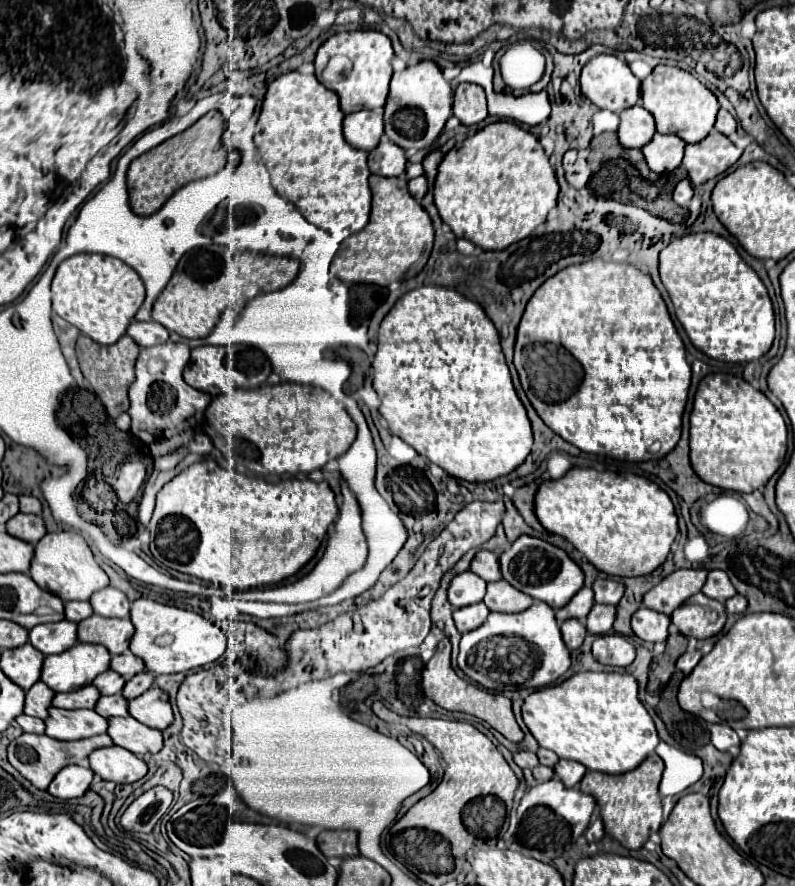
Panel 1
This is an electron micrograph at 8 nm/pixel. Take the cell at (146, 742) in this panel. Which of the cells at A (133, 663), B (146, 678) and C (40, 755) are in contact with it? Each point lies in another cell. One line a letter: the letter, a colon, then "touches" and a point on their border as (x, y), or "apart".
A: apart
B: apart
C: touches (110, 738)

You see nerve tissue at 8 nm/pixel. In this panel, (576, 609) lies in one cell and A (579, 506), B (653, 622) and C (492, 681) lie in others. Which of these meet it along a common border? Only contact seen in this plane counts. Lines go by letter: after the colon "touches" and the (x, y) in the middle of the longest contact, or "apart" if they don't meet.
A: apart
B: apart
C: touches (556, 619)

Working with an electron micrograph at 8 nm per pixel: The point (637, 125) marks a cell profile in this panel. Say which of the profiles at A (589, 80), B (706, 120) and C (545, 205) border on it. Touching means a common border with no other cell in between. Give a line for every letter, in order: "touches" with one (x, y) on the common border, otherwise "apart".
A: touches (630, 107)
B: touches (651, 115)
C: apart

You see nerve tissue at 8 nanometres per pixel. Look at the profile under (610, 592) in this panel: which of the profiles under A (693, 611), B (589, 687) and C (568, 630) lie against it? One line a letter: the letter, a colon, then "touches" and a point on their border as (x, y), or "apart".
A: apart
B: apart
C: apart

